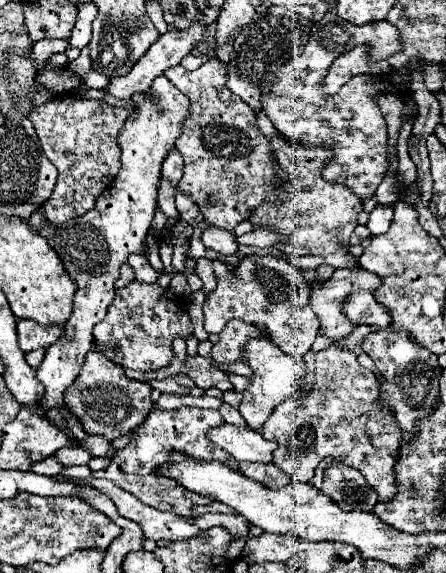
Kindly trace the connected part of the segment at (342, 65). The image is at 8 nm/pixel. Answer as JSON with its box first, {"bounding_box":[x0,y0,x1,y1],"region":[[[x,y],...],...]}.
{"bounding_box":[323,46,391,96],"region":[[[357,46],[351,52],[341,54],[329,68],[323,80],[325,96],[335,96],[339,88],[349,82],[357,74],[387,74],[391,66],[387,62],[371,62],[367,54],[367,46]]]}

